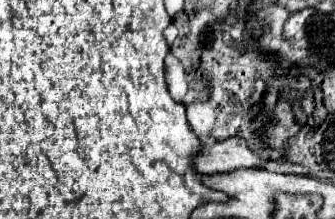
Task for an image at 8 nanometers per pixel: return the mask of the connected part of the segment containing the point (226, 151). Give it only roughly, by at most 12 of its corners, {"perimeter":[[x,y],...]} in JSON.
{"perimeter":[[231,137],[197,155],[203,175],[261,167],[245,139]]}

